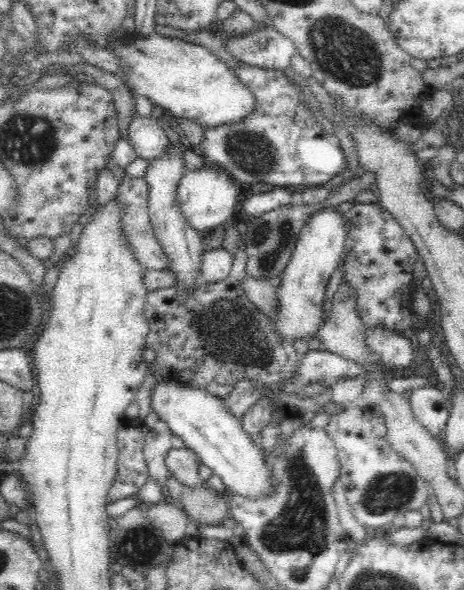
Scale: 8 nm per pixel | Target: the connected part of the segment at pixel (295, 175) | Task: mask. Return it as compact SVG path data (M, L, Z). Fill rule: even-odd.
M244 63L235 72L254 95L256 110L242 122L203 128L201 149L205 162L224 169L237 184L329 186L329 181L346 168L344 152L338 138L322 130L310 114L299 90L284 76L284 70L263 70Z

